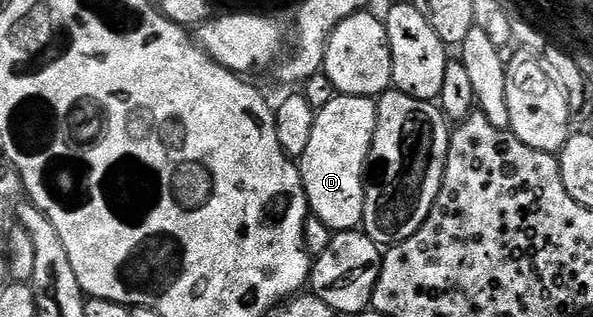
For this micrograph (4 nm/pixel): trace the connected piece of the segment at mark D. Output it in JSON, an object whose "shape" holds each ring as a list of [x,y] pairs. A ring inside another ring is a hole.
{"shape":[[[341,95],[316,113],[314,129],[306,153],[298,161],[308,209],[333,233],[357,230],[364,222],[364,184],[368,154],[376,132],[375,98],[366,95]]]}

